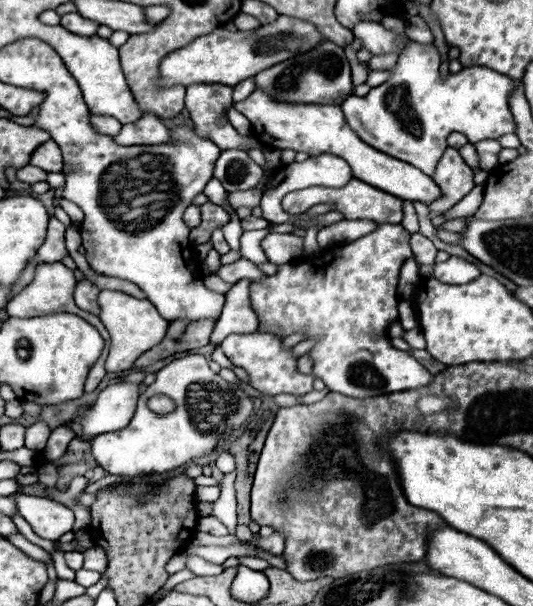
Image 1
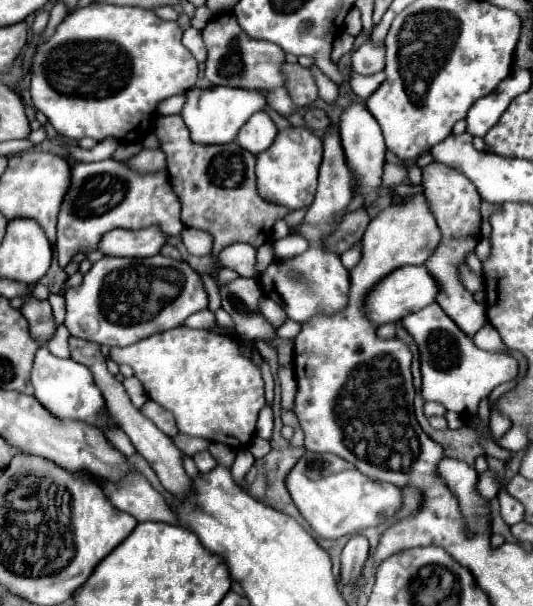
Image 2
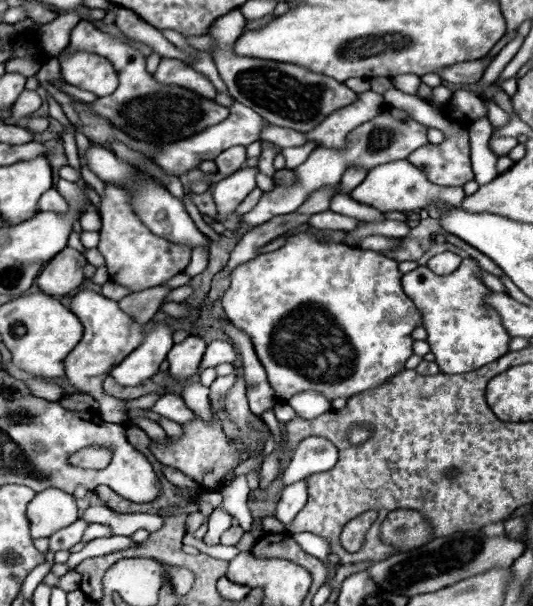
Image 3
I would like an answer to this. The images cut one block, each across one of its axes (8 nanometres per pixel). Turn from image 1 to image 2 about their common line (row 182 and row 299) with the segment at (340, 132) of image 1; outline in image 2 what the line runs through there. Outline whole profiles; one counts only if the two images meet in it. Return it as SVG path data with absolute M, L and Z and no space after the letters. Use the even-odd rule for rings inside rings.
M402 266L396 272L388 274L384 280L380 280L380 284L368 294L366 312L376 326L382 326L388 322L398 322L404 316L418 312L424 306L432 304L436 300L438 292L440 292L440 286L426 266Z

